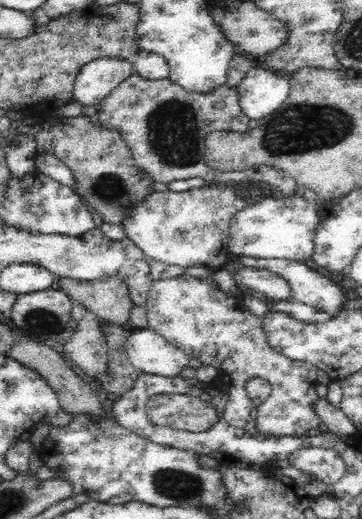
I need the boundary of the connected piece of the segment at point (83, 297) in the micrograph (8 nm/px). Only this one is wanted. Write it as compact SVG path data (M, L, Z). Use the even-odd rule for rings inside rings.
M62 277L59 278L58 290L66 292L74 303L86 306L92 315L108 324L126 325L136 304L128 285L116 277L91 282Z

